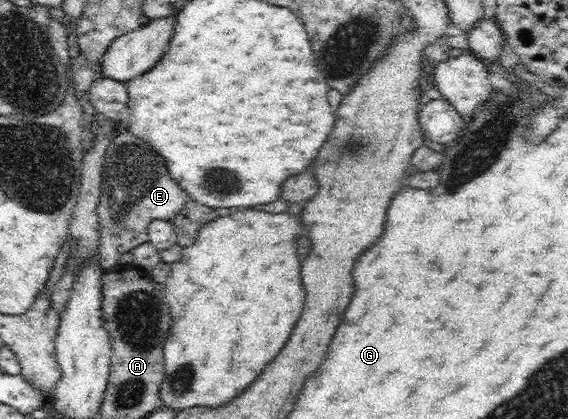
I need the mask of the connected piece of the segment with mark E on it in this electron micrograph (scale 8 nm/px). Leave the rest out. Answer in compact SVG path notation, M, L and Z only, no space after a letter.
M132 133L112 137L102 171L102 187L96 213L99 221L99 246L96 260L104 271L118 264L122 253L148 242L148 226L154 220L171 220L186 205L189 193L182 189L166 169L160 153Z

